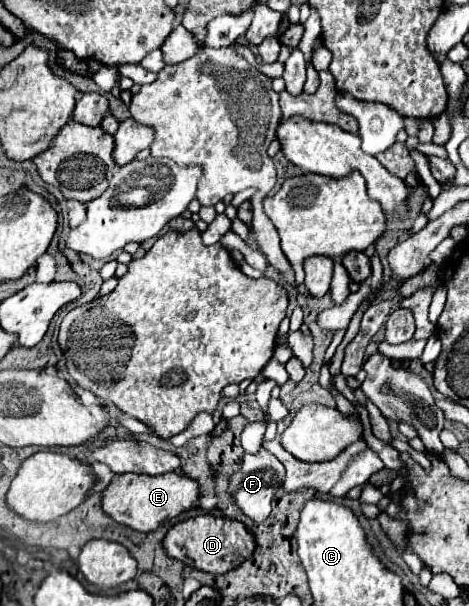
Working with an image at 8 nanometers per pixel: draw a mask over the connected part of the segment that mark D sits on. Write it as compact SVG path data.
M198 515L172 525L162 545L168 557L212 575L220 575L238 567L244 559L252 557L252 551L256 547L252 533L248 533L248 529L242 523L214 515Z

